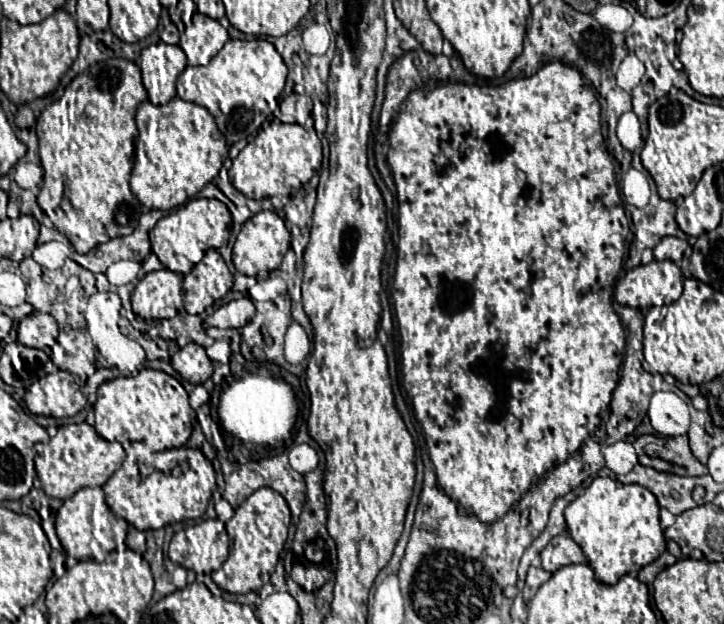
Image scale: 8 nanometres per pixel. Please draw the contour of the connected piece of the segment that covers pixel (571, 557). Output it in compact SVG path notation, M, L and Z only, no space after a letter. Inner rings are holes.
M569 534L555 536L541 552L541 568L547 572L557 572L559 568L563 568L567 564L577 564L577 562L585 562L585 560L587 558L585 558L583 550L575 544L575 540Z

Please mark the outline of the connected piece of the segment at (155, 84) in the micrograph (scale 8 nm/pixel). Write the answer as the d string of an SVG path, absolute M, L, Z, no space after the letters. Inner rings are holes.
M157 42L141 52L139 68L143 86L153 104L167 104L175 98L175 80L185 66L187 58L179 46Z

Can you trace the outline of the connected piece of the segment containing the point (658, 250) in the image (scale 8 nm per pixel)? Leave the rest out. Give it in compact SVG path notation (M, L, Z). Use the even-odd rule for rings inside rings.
M665 236L653 248L653 254L655 254L655 260L673 260L675 264L679 264L685 248L687 248L687 240L681 240L681 238L675 238L675 236Z

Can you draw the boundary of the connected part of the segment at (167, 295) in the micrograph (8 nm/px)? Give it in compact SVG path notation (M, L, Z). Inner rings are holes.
M167 268L149 272L131 296L133 312L145 320L184 315L183 278Z

